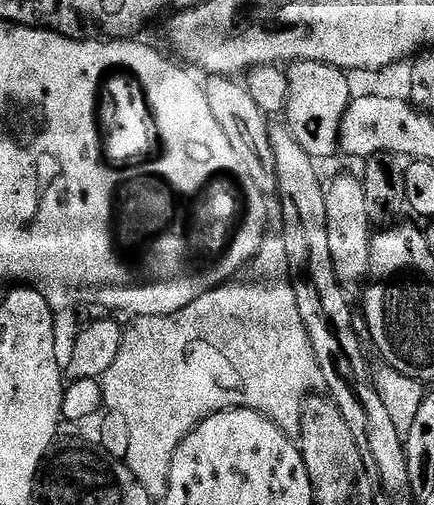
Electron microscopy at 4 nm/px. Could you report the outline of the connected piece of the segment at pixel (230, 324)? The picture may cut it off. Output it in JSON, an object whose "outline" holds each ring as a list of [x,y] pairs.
{"outline":[[[279,234],[270,235],[261,238],[260,249],[250,264],[253,279],[237,278],[223,283],[198,297],[198,301],[190,301],[186,309],[169,315],[141,315],[123,328],[118,357],[114,357],[99,384],[104,407],[116,416],[128,435],[128,447],[123,454],[128,459],[127,474],[141,487],[152,489],[155,483],[163,484],[172,457],[185,437],[203,419],[219,412],[248,408],[266,416],[285,433],[299,430],[301,406],[313,392],[319,371],[298,313],[286,245]]]}

